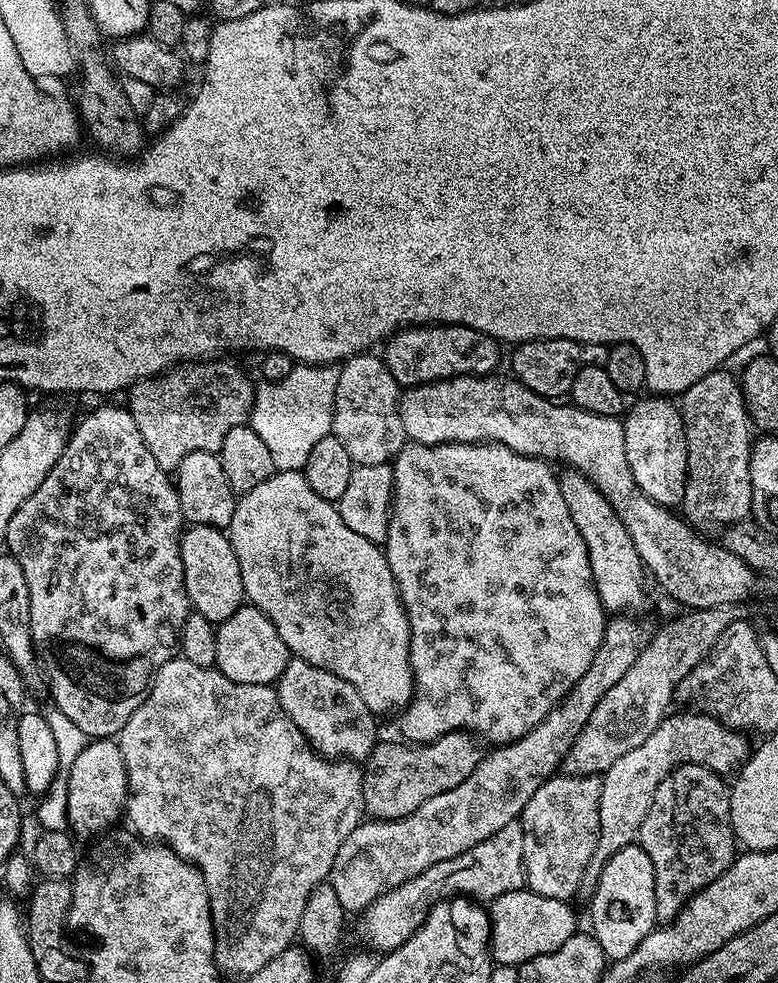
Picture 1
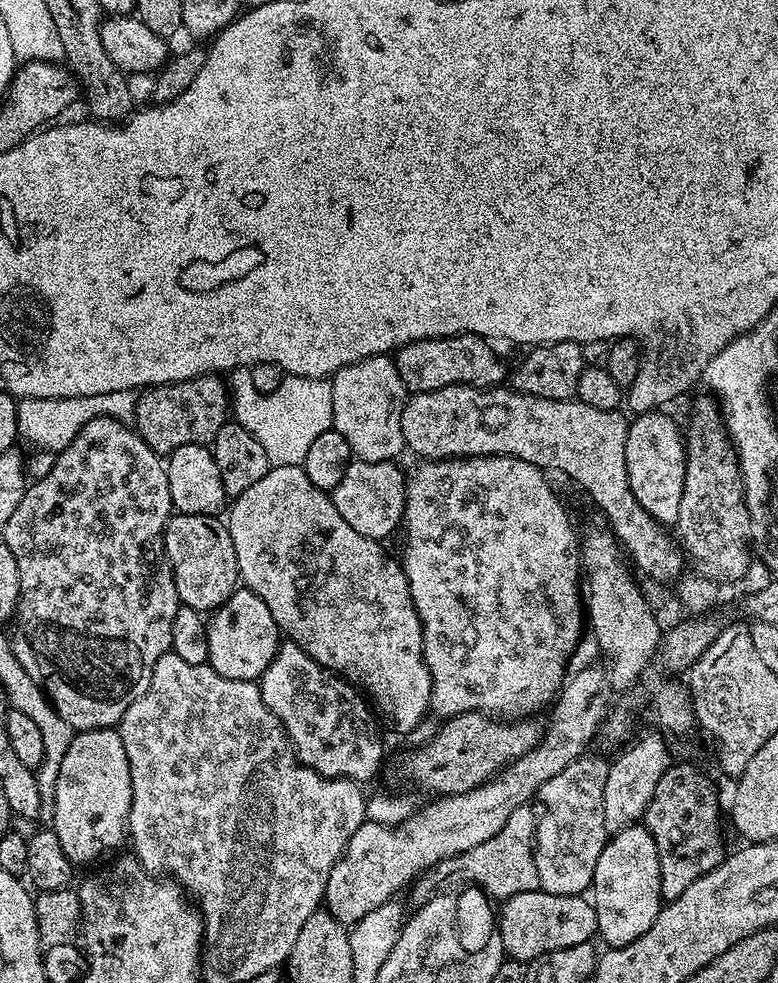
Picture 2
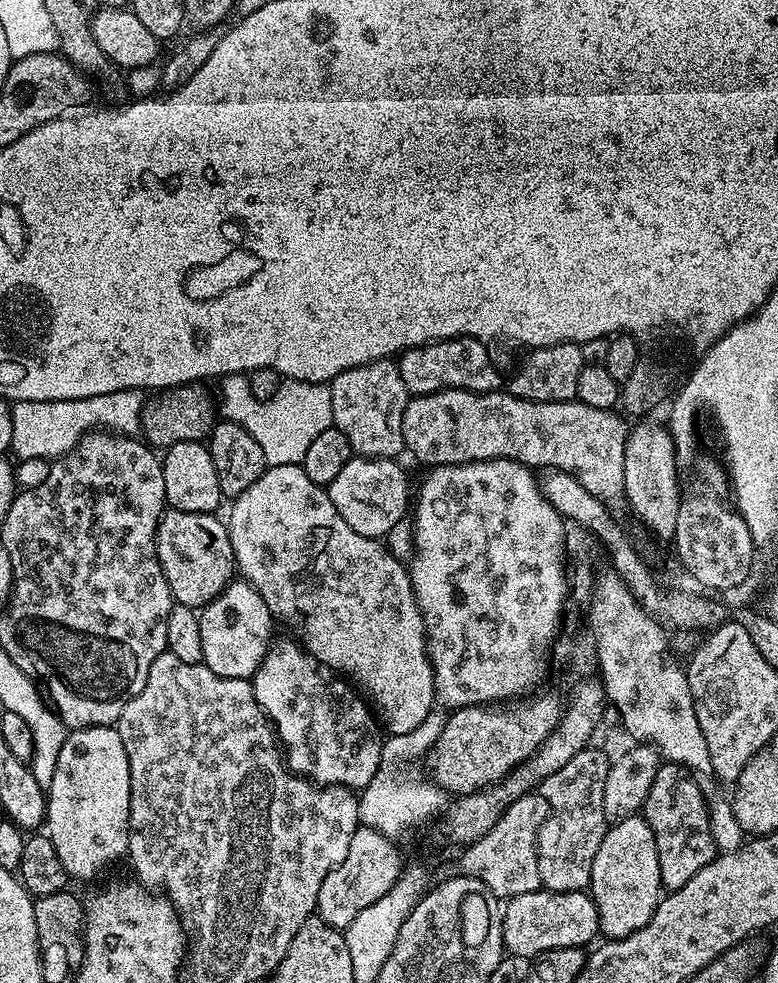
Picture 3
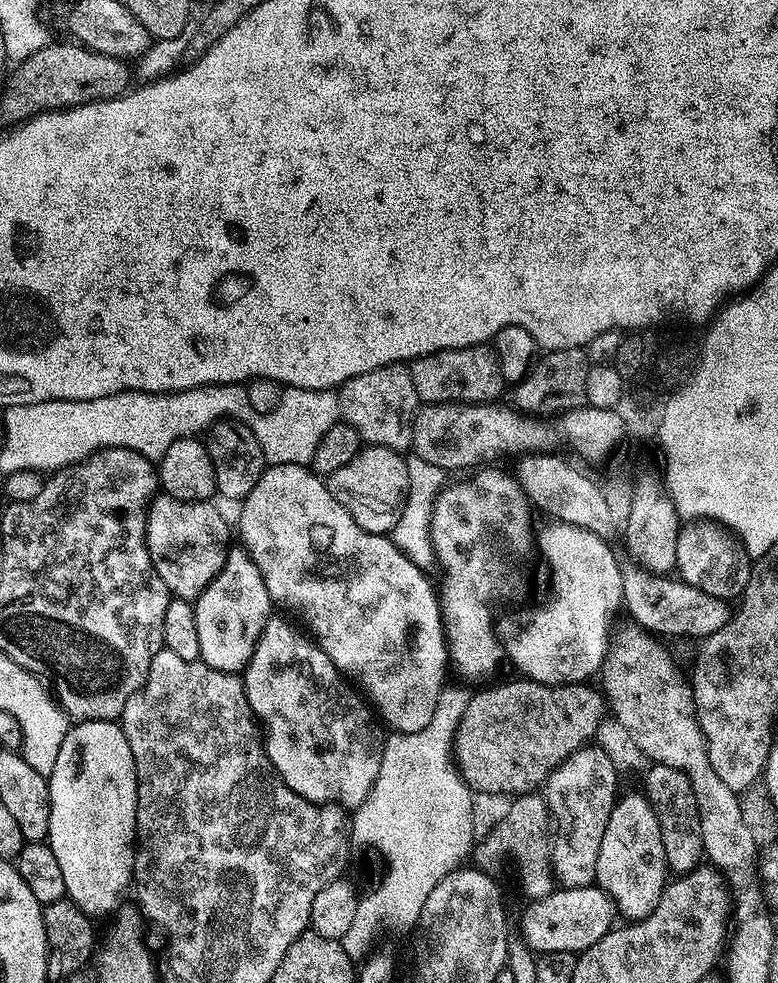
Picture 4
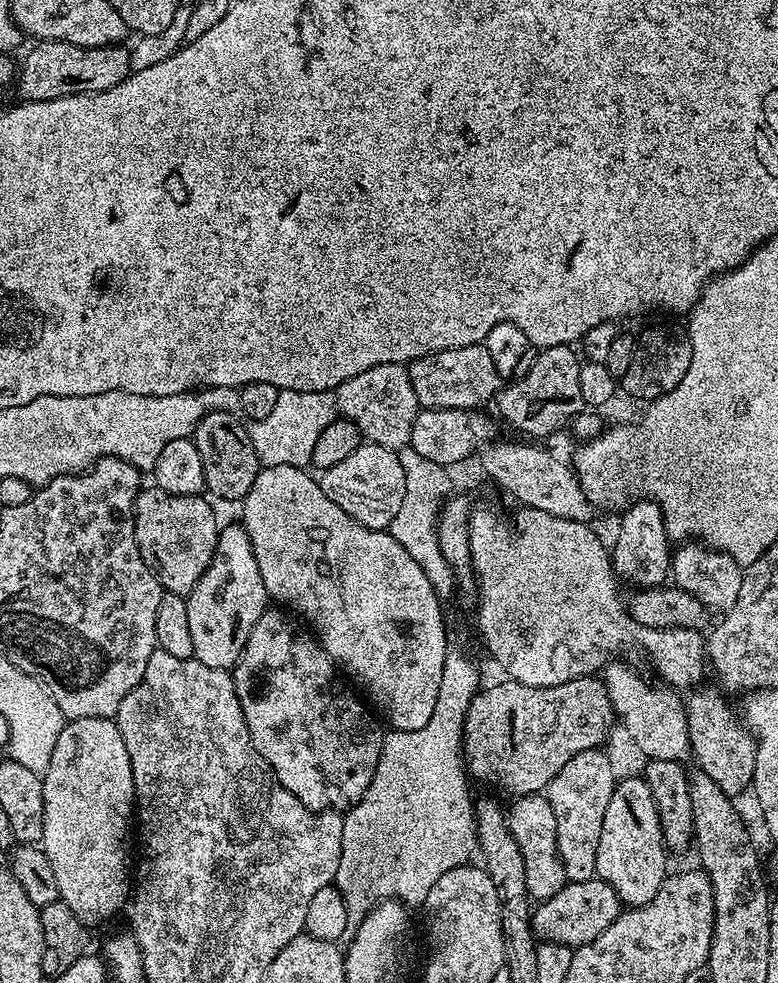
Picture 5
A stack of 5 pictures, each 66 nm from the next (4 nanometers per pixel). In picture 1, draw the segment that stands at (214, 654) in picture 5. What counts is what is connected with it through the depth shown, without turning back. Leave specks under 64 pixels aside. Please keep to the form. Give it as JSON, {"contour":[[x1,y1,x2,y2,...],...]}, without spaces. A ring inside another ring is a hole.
{"contour":[[251,606,239,608,230,614,230,618,223,620,217,627,216,641,218,654,215,667,226,674,226,678,239,684,275,685,290,659,286,642,282,642,282,638,278,638,278,630,274,630,274,622,270,622,262,610]]}

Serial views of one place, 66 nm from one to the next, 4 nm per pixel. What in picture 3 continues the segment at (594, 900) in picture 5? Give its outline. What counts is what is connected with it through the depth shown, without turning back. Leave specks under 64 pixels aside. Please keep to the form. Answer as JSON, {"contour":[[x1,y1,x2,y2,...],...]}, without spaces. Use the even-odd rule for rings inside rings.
{"contour":[[541,890,511,897,503,905,504,946,513,956,538,958,555,948,588,946,600,932,600,915,587,891,550,892]]}

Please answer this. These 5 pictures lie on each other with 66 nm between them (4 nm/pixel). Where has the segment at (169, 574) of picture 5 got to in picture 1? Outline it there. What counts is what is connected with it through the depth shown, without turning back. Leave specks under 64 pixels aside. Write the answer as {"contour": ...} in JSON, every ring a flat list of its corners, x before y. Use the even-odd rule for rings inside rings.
{"contour":[[201,524,185,527,180,538,180,553,191,611,202,614,202,618,219,626,223,620,230,618,230,614,245,607,242,570,238,570,238,558,227,531]]}

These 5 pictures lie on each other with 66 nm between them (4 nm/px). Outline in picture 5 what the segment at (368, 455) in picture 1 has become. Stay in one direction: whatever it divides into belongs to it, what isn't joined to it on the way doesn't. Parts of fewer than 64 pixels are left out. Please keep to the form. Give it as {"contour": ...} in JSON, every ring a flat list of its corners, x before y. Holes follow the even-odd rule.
{"contour":[[383,364,364,372,343,385,335,393,334,399,339,415,358,426,365,441,393,450,411,445,412,428,415,426,420,403,405,365]]}

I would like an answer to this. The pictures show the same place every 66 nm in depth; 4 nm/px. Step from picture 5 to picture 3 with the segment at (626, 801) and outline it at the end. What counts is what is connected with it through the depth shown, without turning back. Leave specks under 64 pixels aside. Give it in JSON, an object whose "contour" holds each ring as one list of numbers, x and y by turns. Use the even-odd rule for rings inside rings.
{"contour":[[643,815,625,816,609,827,602,838,602,846,598,846,598,854,594,854,590,895,600,915,600,932,606,934,605,937,620,940,623,936,634,934,634,930,642,930,642,926,650,922,662,899,662,885,658,870,658,846,652,827,644,821]]}

